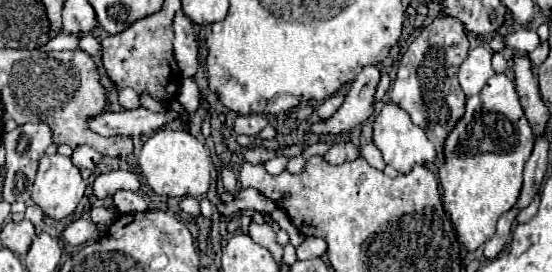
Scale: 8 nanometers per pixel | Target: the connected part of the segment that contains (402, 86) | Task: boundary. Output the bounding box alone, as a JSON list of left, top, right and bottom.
[392,16,468,160]

